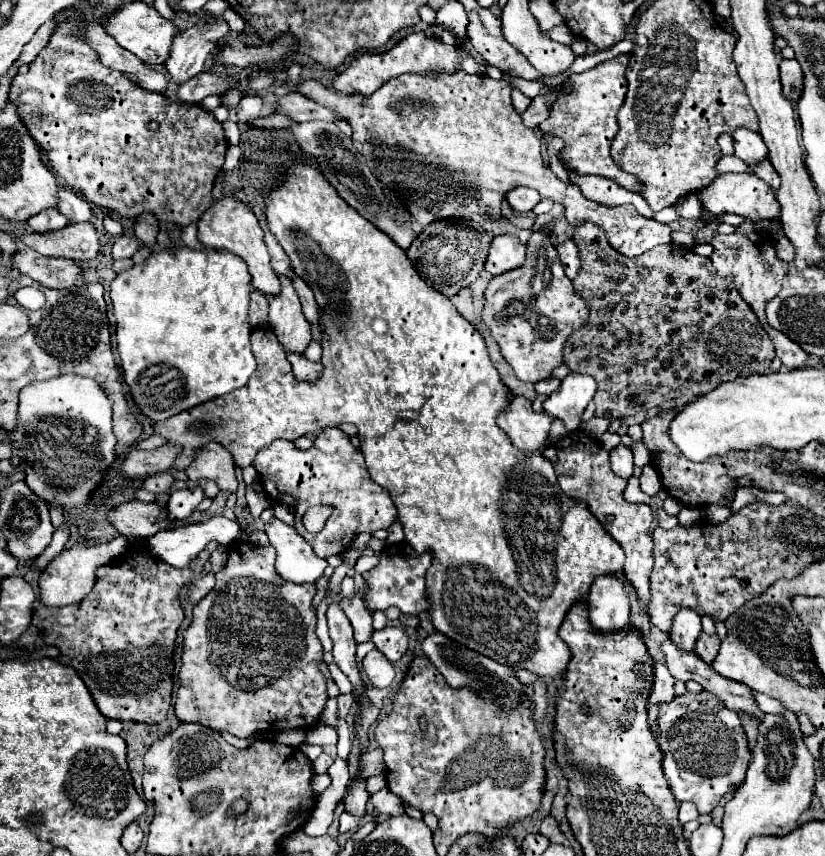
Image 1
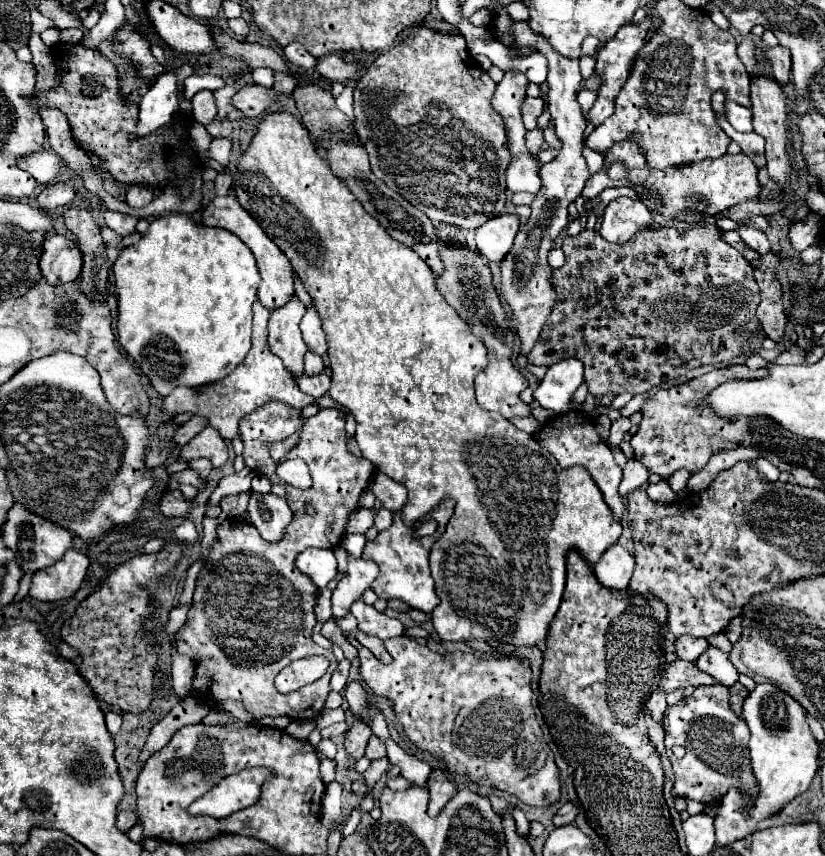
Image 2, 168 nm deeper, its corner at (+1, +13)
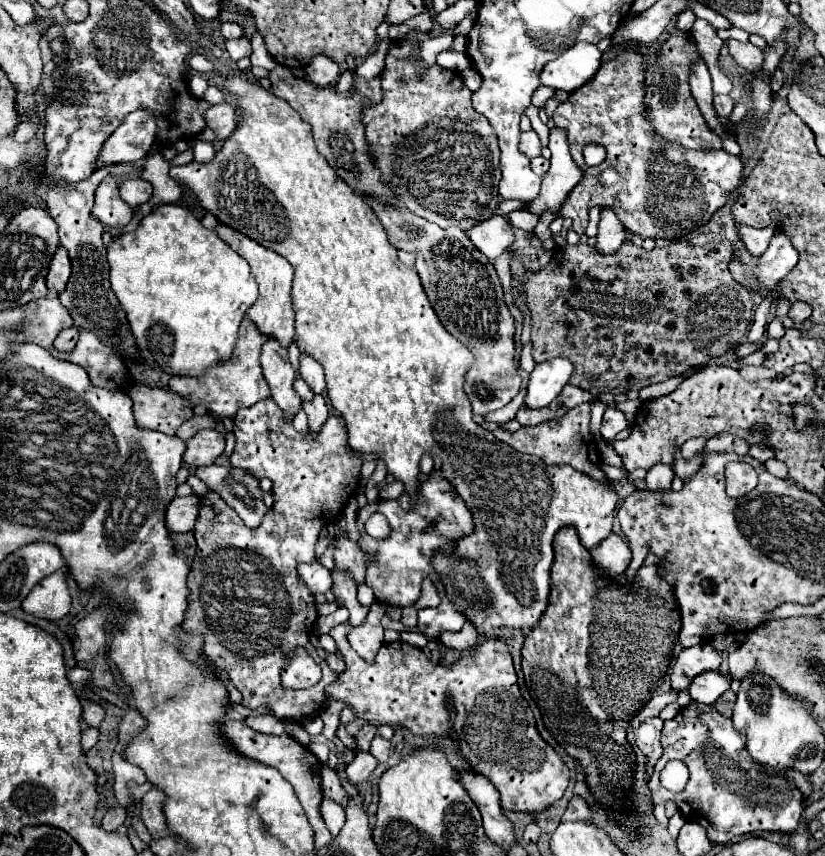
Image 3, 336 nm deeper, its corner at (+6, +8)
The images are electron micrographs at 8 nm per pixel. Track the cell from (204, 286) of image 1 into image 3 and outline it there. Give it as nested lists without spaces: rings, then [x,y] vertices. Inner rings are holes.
[[[178,203],[158,205],[138,229],[120,235],[108,245],[110,285],[118,297],[142,359],[142,375],[152,387],[168,385],[172,375],[198,377],[230,359],[238,341],[240,321],[258,297],[258,285],[248,263],[230,249],[214,231],[202,227],[194,213]]]

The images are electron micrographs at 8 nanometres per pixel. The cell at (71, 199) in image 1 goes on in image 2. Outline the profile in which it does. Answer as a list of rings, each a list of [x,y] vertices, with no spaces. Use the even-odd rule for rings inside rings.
[[[39,150],[35,154],[27,154],[19,158],[19,168],[29,172],[39,184],[59,180],[61,176],[61,160],[51,150]]]

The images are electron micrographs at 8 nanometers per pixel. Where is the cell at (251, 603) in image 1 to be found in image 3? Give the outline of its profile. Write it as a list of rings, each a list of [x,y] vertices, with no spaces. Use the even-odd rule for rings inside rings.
[[[262,399],[262,401],[258,401],[256,405],[252,405],[252,407],[246,407],[246,409],[240,409],[238,413],[236,413],[236,417],[234,417],[234,435],[236,435],[236,449],[234,449],[234,453],[230,456],[230,463],[232,468],[240,468],[243,471],[253,475],[257,479],[268,478],[272,481],[272,491],[274,491],[274,505],[268,509],[268,513],[266,513],[266,517],[264,517],[264,521],[262,521],[262,525],[256,529],[256,531],[250,531],[246,525],[242,525],[242,519],[234,513],[234,509],[230,509],[230,505],[226,505],[222,499],[220,499],[220,495],[218,493],[214,493],[214,491],[208,491],[202,499],[200,499],[200,517],[198,517],[198,521],[196,521],[196,527],[194,527],[194,535],[196,535],[196,543],[198,543],[198,551],[196,551],[196,557],[194,557],[194,563],[192,563],[192,567],[190,567],[190,573],[188,573],[188,589],[190,589],[190,595],[188,595],[188,611],[186,611],[186,619],[184,619],[184,623],[182,623],[182,629],[184,631],[188,631],[188,633],[192,633],[192,631],[198,631],[198,633],[202,633],[202,637],[204,637],[204,657],[212,663],[212,665],[216,665],[216,667],[220,667],[220,669],[224,669],[228,675],[230,675],[230,681],[234,683],[234,687],[242,693],[242,705],[244,707],[248,707],[248,709],[252,709],[252,711],[256,711],[256,709],[260,709],[260,707],[268,707],[270,709],[270,713],[276,717],[276,719],[284,719],[284,721],[302,721],[302,719],[306,719],[306,717],[310,717],[310,715],[314,715],[318,709],[320,709],[320,705],[326,701],[326,693],[324,693],[324,689],[326,689],[326,685],[330,685],[338,675],[326,665],[326,661],[324,659],[320,659],[320,657],[316,657],[316,649],[312,647],[312,643],[310,643],[310,639],[308,639],[308,631],[312,631],[314,629],[314,623],[316,623],[316,619],[318,619],[318,611],[316,611],[316,605],[314,605],[314,595],[306,589],[306,585],[298,579],[298,573],[296,573],[296,565],[298,563],[312,563],[314,559],[316,559],[316,555],[314,555],[314,549],[316,549],[316,543],[318,543],[318,537],[320,537],[320,531],[324,529],[324,525],[328,523],[328,517],[324,515],[326,511],[328,511],[328,515],[330,515],[330,519],[332,517],[336,517],[338,513],[342,513],[342,509],[346,507],[346,503],[348,503],[348,499],[352,497],[352,493],[356,493],[356,489],[358,489],[358,483],[360,483],[360,465],[362,465],[362,459],[360,457],[356,457],[356,455],[348,455],[348,437],[346,437],[346,427],[344,427],[344,421],[342,421],[342,417],[334,417],[334,415],[330,415],[328,419],[326,419],[326,425],[322,425],[322,429],[318,431],[318,433],[310,433],[310,431],[306,431],[306,433],[300,433],[300,431],[296,431],[294,429],[294,425],[292,425],[292,421],[286,421],[286,415],[278,409],[278,405],[274,405],[274,399]],[[298,647],[306,647],[308,649],[308,653],[312,655],[312,657],[316,657],[318,661],[320,661],[320,665],[322,665],[322,679],[320,679],[320,683],[316,683],[314,687],[310,687],[310,689],[302,689],[302,691],[286,691],[286,689],[282,689],[280,687],[280,671],[282,671],[282,665],[288,661],[288,655],[294,651],[294,649],[298,649]]]

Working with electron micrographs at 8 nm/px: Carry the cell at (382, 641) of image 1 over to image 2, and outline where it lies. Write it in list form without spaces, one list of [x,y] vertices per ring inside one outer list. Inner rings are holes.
[[[357,598],[351,604],[351,614],[357,620],[357,626],[361,632],[367,634],[375,634],[381,640],[393,638],[393,636],[401,636],[405,632],[403,624],[397,618],[389,618],[387,614],[379,614],[373,606],[367,606],[363,602],[363,598]]]

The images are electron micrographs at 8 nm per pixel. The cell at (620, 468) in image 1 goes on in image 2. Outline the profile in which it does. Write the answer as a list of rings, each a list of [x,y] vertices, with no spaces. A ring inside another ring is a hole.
[[[621,416],[621,418],[613,420],[613,422],[611,422],[611,436],[609,436],[609,442],[611,442],[611,444],[615,444],[615,446],[619,446],[619,444],[623,442],[625,434],[629,432],[629,428],[631,428],[629,418]]]

